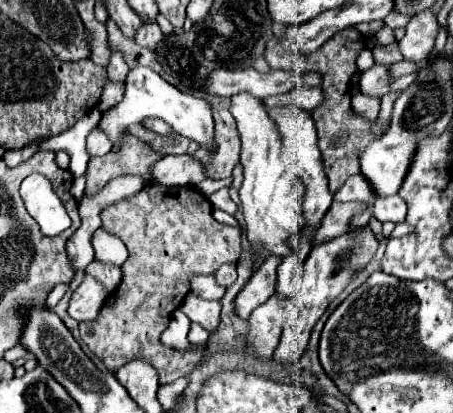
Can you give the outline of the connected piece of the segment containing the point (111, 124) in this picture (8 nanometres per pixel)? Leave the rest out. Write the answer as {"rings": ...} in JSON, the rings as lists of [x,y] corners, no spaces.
{"rings":[[[145,67],[145,73],[137,73],[133,79],[143,81],[143,85],[125,85],[125,97],[123,97],[123,101],[119,101],[113,107],[113,117],[101,117],[101,121],[97,125],[111,139],[111,143],[113,143],[111,151],[119,151],[123,135],[131,127],[131,123],[139,123],[145,117],[159,117],[159,119],[167,121],[175,133],[179,133],[187,139],[193,139],[207,151],[215,151],[213,111],[211,111],[211,103],[207,99],[181,91],[179,87],[165,81],[159,73],[155,73],[149,67]]]}

